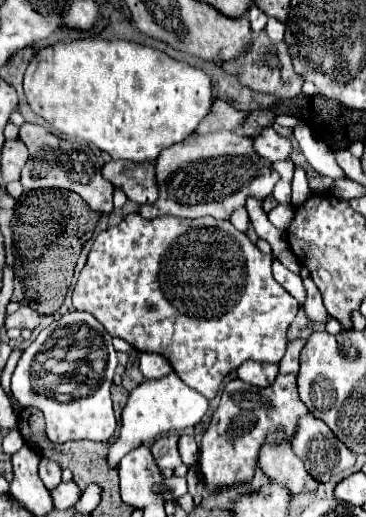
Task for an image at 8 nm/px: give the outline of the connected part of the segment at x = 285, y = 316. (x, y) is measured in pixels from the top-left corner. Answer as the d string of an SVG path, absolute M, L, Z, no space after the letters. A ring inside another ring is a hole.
M128 214L118 226L110 226L104 232L98 234L98 238L92 244L92 250L88 254L88 262L84 266L84 270L80 272L78 284L74 288L72 294L72 302L76 310L84 310L90 312L100 324L106 326L106 330L110 332L110 336L122 338L128 344L132 344L136 350L140 352L154 352L164 356L174 372L178 372L178 376L194 390L198 390L202 396L206 396L208 400L212 400L218 392L218 386L222 384L222 380L228 376L230 370L236 370L242 362L248 360L256 360L256 362L272 362L278 364L286 352L286 330L290 326L290 322L294 320L300 304L274 280L272 270L270 270L270 254L262 254L244 232L238 232L228 220L216 220L216 218L196 218L196 220L184 220L184 218L176 218L176 216L162 216L162 218L154 218L154 220L146 220L140 214Z

